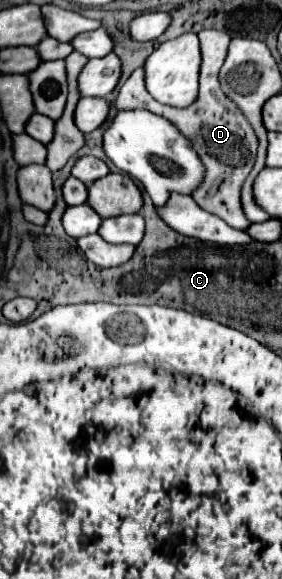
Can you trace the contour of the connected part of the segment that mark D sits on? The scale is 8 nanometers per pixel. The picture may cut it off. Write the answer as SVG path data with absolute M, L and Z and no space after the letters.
M201 30L199 34L201 40L201 88L195 104L187 108L173 108L159 104L145 92L145 84L141 82L141 72L135 70L119 88L119 94L113 102L117 110L125 108L141 108L149 110L165 120L169 120L177 130L191 142L193 150L201 158L205 166L203 182L197 186L197 190L191 194L193 200L207 212L217 214L221 220L225 220L229 226L237 230L245 230L251 222L243 216L241 210L241 200L239 200L239 190L245 180L245 176L251 172L255 164L255 152L257 152L257 138L253 130L249 128L249 122L241 112L237 112L237 106L223 96L219 84L217 84L217 72L221 68L221 60L225 58L225 46L229 46L231 36L227 32L219 30Z

